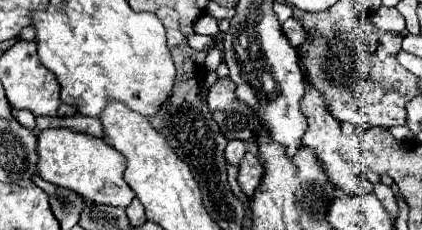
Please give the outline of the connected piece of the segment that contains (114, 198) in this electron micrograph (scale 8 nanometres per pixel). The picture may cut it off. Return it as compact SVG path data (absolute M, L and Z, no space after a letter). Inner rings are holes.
M63 128L43 130L39 136L39 176L45 182L55 186L63 186L81 194L87 202L105 204L105 206L121 206L127 208L135 198L133 190L123 180L125 172L125 156L109 146L101 138L93 138L89 134L77 134Z

